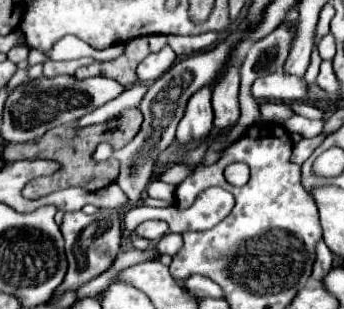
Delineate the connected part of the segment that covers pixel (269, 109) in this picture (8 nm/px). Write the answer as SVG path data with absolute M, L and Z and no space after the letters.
M268 100L260 102L260 114L262 114L262 122L280 122L280 124L292 116L288 104L268 102Z

